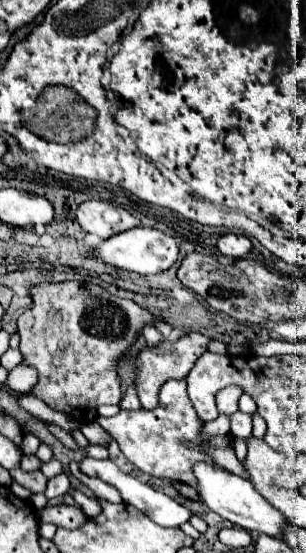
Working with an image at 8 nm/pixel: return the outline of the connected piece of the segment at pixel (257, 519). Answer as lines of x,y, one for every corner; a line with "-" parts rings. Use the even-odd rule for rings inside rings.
198,463
194,465
194,477
196,477
196,491
202,499
204,505
208,505
212,511
216,511
220,517
228,519
230,523
234,523
236,527
242,527
246,531
258,531
258,533
266,533
272,537
280,537
282,533
282,525
286,525
286,517
282,517
282,513
278,513
278,509
270,507
270,503
260,497
260,493
252,487
250,481
222,469
210,463

